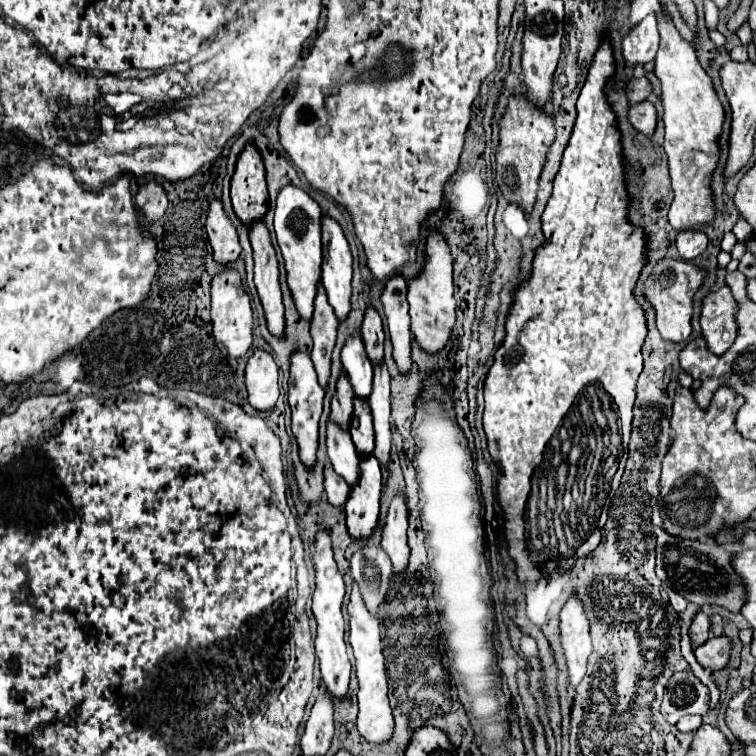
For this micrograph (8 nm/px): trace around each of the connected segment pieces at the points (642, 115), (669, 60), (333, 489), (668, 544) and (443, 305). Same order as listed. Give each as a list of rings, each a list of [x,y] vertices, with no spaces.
[[[643,101],[643,103],[635,105],[635,107],[631,107],[629,109],[629,121],[637,131],[651,137],[655,133],[655,123],[657,123],[655,105],[651,101]]]
[[[663,11],[659,19],[661,45],[655,59],[655,75],[661,79],[661,101],[665,121],[665,153],[675,191],[673,205],[669,209],[669,223],[677,231],[689,231],[703,227],[715,219],[715,201],[711,191],[711,177],[717,169],[721,145],[719,135],[723,133],[725,109],[717,97],[711,77],[699,65],[695,49],[677,33],[671,17]]]
[[[331,465],[325,467],[325,495],[327,495],[327,501],[337,507],[337,509],[343,509],[345,503],[347,503],[347,493],[349,493],[349,487],[343,479],[339,479],[339,475],[331,469]]]
[[[655,529],[657,533],[657,577],[681,593],[687,601],[697,607],[703,605],[721,605],[733,613],[743,607],[745,589],[741,579],[731,569],[731,553],[719,547],[713,539],[679,539],[675,535],[665,535],[663,529]]]
[[[431,233],[427,239],[427,263],[421,275],[409,281],[409,315],[411,315],[411,333],[415,343],[427,353],[439,353],[451,339],[455,325],[455,297],[453,297],[453,257],[441,233]]]

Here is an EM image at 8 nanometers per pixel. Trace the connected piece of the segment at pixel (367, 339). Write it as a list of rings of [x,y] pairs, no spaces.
[[[367,307],[367,311],[365,311],[361,337],[363,337],[363,343],[365,343],[365,351],[371,357],[371,365],[383,363],[383,327],[381,327],[381,317],[371,307]]]

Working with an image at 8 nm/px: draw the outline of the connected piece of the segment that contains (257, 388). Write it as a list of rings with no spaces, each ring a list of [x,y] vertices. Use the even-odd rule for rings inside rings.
[[[255,351],[245,367],[245,385],[249,391],[249,403],[257,411],[271,411],[279,399],[277,365],[265,351]]]

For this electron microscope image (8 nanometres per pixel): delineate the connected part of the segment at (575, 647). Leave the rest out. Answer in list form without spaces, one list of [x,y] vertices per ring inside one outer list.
[[[571,595],[561,609],[561,643],[567,655],[569,667],[569,683],[577,687],[577,683],[585,675],[587,657],[591,655],[591,621],[587,617],[585,605],[579,595]]]

